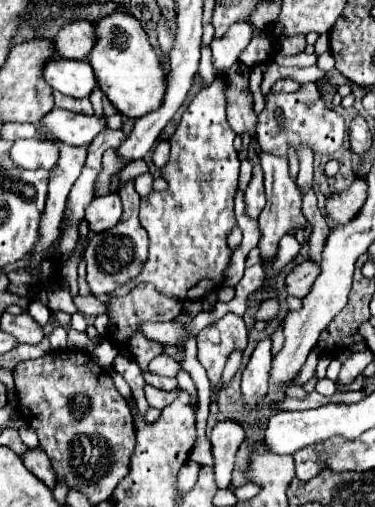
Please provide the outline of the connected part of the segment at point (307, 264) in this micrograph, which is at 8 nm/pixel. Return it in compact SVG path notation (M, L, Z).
M304 261L302 265L296 265L294 271L286 277L286 291L292 297L304 299L308 295L308 291L312 289L318 275L320 275L320 265L312 263L312 261Z

